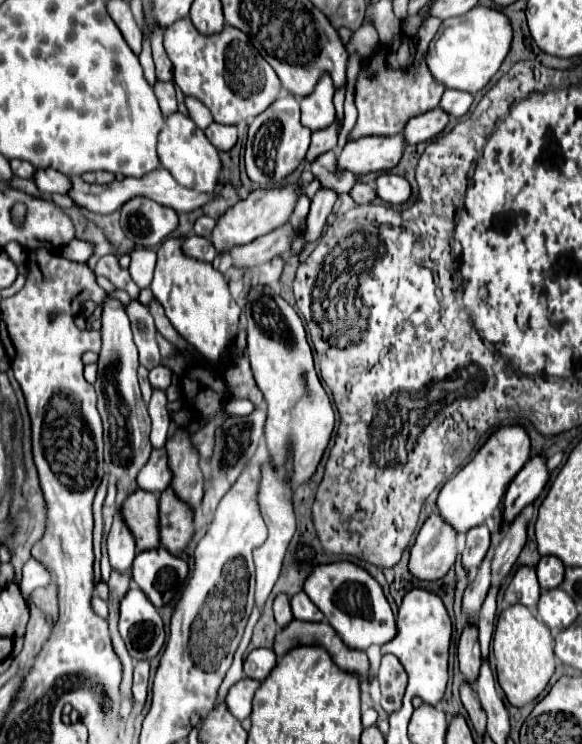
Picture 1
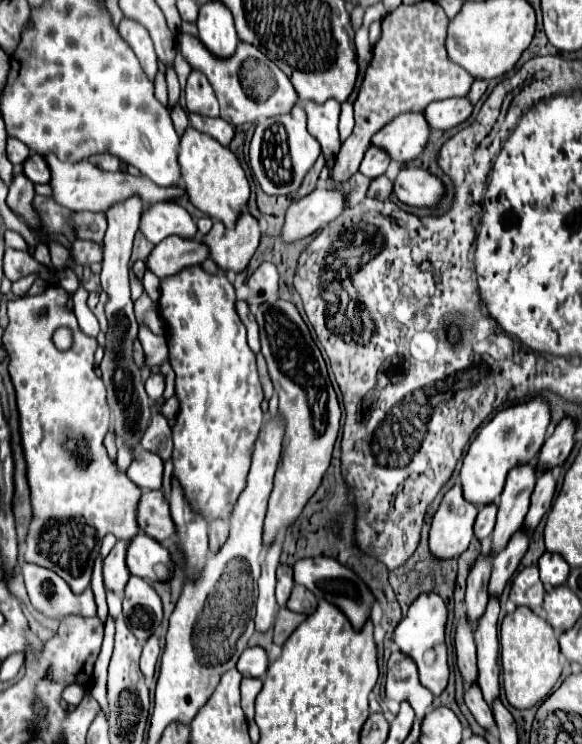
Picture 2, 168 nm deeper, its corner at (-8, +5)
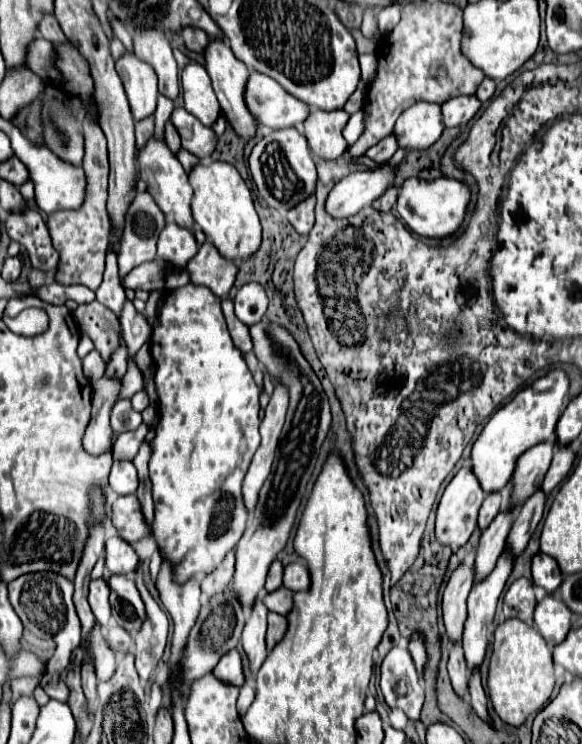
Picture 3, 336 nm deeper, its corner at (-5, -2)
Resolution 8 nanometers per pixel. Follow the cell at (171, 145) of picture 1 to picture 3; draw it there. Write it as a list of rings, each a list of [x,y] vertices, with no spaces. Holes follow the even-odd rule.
[[[214,160],[208,166],[198,162],[190,170],[188,178],[194,188],[194,196],[192,196],[194,222],[204,230],[208,240],[214,242],[220,254],[234,262],[242,262],[244,258],[254,254],[260,246],[262,228],[260,228],[258,214],[254,210],[250,188],[246,186],[238,170],[232,164],[220,160]]]

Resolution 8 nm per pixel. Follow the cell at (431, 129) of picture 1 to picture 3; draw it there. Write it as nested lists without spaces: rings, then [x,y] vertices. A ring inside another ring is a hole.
[[[456,96],[442,104],[442,122],[446,128],[468,124],[478,112],[480,102],[476,96]]]

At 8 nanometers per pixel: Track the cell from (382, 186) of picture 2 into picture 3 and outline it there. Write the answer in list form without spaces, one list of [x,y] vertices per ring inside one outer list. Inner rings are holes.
[[[388,188],[388,190],[386,190],[386,194],[382,194],[380,198],[376,198],[376,200],[372,202],[372,206],[374,206],[376,210],[390,212],[390,208],[392,208],[392,206],[394,206],[394,202],[396,202],[396,194],[398,194],[398,190],[396,190],[396,188]]]

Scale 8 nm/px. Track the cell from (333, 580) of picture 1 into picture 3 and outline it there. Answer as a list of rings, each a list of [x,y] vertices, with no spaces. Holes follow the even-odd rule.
[[[294,562],[284,568],[284,586],[288,590],[300,592],[300,590],[306,590],[308,584],[310,584],[310,574],[302,562]]]

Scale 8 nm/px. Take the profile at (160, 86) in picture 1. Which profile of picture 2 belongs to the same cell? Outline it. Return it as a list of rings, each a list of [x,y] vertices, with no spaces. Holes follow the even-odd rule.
[[[177,105],[175,109],[173,109],[173,113],[171,113],[171,119],[173,119],[173,125],[175,125],[175,131],[179,133],[179,135],[183,135],[185,133],[185,129],[187,129],[187,125],[189,125],[189,119],[187,119],[187,113]]]

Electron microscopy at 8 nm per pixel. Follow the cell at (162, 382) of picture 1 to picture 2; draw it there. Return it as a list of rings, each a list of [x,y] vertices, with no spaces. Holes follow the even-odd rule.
[[[155,373],[155,375],[151,375],[151,377],[145,381],[145,391],[147,391],[149,399],[153,399],[153,401],[155,401],[155,399],[161,399],[163,389],[165,389],[165,379],[163,379],[161,373]]]

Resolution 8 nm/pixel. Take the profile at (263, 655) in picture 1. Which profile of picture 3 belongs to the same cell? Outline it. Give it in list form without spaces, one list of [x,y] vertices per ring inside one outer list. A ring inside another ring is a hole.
[[[230,650],[226,656],[222,656],[218,666],[214,668],[214,676],[218,676],[226,684],[234,684],[234,686],[244,684],[244,668],[238,650]]]

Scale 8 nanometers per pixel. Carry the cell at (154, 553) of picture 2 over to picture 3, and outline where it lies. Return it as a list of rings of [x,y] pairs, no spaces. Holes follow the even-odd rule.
[[[118,534],[108,536],[106,540],[106,568],[112,574],[128,574],[136,572],[136,566],[140,566],[140,556],[136,554],[134,546],[124,542]]]

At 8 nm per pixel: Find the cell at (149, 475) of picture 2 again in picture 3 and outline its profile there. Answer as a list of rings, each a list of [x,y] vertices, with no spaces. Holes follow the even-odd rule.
[[[114,462],[110,472],[110,490],[118,496],[136,494],[138,490],[138,472],[132,462]]]

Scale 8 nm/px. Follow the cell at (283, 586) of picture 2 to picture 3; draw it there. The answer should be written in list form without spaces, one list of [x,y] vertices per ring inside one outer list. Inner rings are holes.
[[[278,560],[270,566],[268,578],[266,578],[266,590],[268,592],[276,592],[282,586],[282,570],[284,570],[284,566]]]

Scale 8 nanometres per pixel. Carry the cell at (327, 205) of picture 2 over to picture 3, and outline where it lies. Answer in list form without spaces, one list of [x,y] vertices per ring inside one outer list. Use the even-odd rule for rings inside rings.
[[[382,166],[378,170],[354,172],[342,178],[328,194],[324,208],[332,218],[348,218],[360,212],[366,204],[372,204],[378,196],[392,186],[394,168]]]

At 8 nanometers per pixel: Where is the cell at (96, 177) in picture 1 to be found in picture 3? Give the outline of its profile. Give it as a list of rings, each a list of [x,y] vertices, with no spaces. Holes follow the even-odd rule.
[[[90,118],[82,124],[84,134],[84,172],[88,176],[86,188],[86,202],[80,210],[70,212],[62,210],[58,214],[48,216],[48,230],[52,236],[52,244],[60,252],[60,264],[56,280],[60,284],[84,284],[90,290],[96,290],[102,284],[104,274],[104,256],[108,248],[108,234],[110,234],[110,220],[106,212],[106,196],[108,196],[108,152],[104,142],[104,132],[96,122]]]

